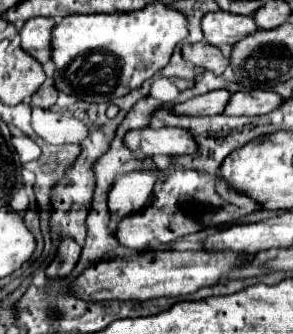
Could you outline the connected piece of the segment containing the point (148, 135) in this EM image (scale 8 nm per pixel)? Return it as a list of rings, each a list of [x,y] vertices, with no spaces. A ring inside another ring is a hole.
[[[142,127],[124,135],[124,145],[144,157],[152,155],[184,155],[196,151],[192,133],[180,127]]]

